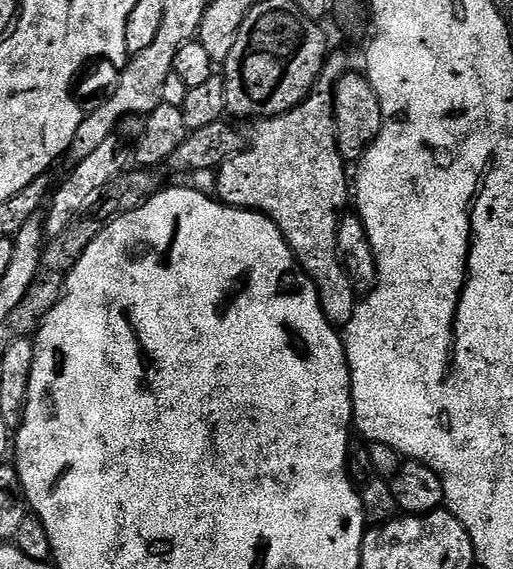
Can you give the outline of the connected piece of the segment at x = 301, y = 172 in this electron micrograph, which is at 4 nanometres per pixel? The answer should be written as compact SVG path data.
M330 51L325 58L321 77L312 92L299 106L278 116L261 118L253 128L253 137L248 137L247 146L242 147L239 154L221 163L216 169L216 199L230 208L247 208L251 212L262 212L279 226L283 238L289 243L293 257L297 259L301 269L309 276L309 281L317 288L319 302L323 306L323 314L327 322L341 330L357 312L359 293L353 288L353 281L345 272L341 263L341 255L337 253L337 227L343 213L345 203L351 200L351 176L345 173L347 161L339 154L337 145L337 123L333 117L333 87L339 78L350 71L351 64L341 52Z

